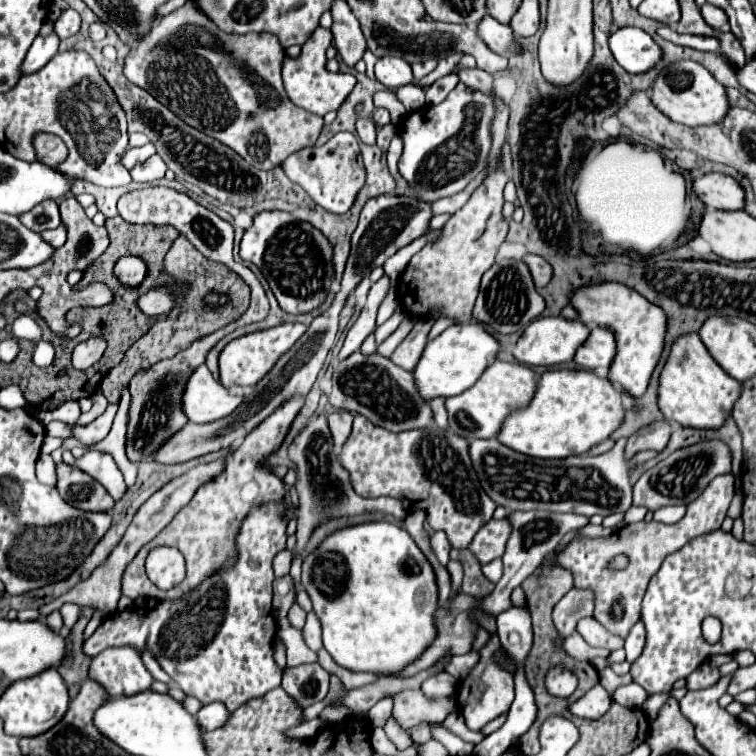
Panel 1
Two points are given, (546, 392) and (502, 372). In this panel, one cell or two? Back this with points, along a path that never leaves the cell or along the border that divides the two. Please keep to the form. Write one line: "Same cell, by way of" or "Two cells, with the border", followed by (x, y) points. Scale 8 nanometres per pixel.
Two cells, with the border (496, 437), (502, 429), (502, 424), (505, 424), (510, 414), (522, 411), (522, 408), (529, 406), (538, 385), (538, 376)

